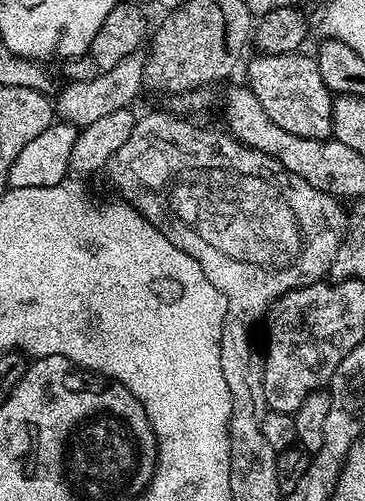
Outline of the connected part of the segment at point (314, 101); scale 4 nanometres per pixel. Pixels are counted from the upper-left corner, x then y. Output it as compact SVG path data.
M304 52L290 54L257 53L257 58L248 66L248 89L258 96L258 104L278 124L294 136L304 136L310 140L332 138L333 93L322 82L319 64L315 57L307 58Z

